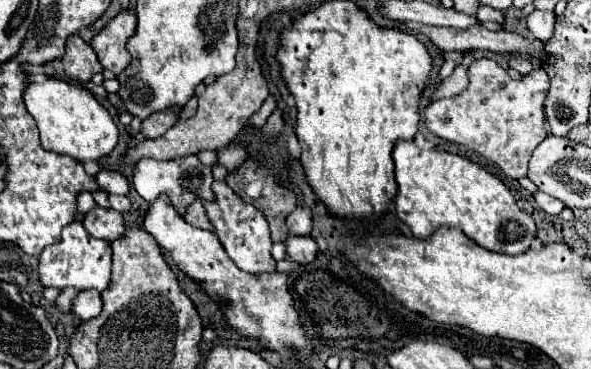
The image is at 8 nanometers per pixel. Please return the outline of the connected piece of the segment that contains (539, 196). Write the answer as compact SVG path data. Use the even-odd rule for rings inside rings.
M536 192L534 194L534 198L536 198L536 202L538 202L538 206L546 212L546 214L560 214L562 210L564 210L564 204L560 202L560 200L556 200L554 196L550 196L550 194L546 194L546 192Z

